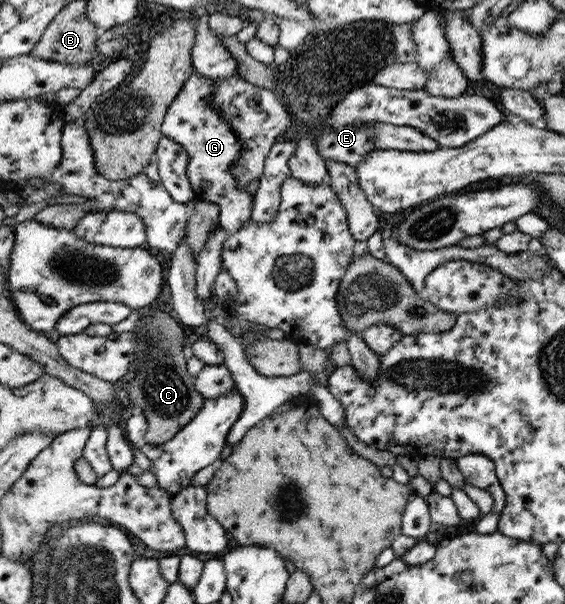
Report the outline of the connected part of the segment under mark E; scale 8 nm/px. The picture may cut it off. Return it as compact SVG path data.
M371 84L350 92L340 104L336 105L331 114L323 119L323 130L321 134L314 137L314 142L317 145L318 153L323 159L341 161L356 169L359 163L363 163L371 155L371 151L375 151L378 148L373 140L373 137L375 137L373 125L375 123L391 123L400 127L410 126L435 139L442 148L456 148L466 145L479 135L490 131L504 121L505 118L506 116L500 112L495 103L478 93L470 95L469 91L466 91L464 94L454 98L444 98L431 95L425 90L396 90Z

